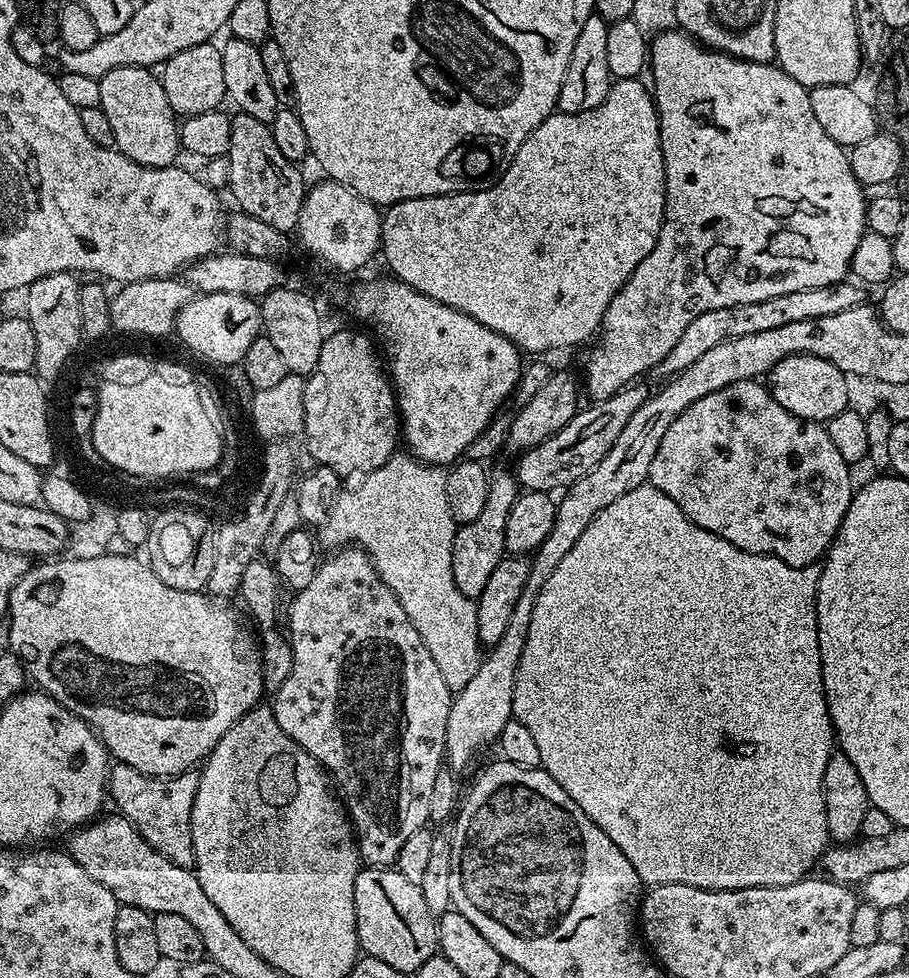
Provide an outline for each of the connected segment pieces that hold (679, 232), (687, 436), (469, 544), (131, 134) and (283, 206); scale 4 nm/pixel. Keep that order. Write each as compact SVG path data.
M665 30L661 31L653 39L650 44L650 72L652 68L652 76L656 79L656 88L654 84L654 99L656 101L656 114L660 117L660 149L662 150L662 158L664 159L664 224L660 227L658 234L658 242L654 246L654 250L650 250L650 254L646 254L646 258L642 258L642 262L638 262L638 266L634 270L634 274L630 274L630 278L618 290L618 294L614 294L614 298L610 302L610 306L606 306L606 314L604 321L601 322L598 335L595 337L594 345L596 349L588 356L588 361L584 364L584 380L582 376L582 384L588 387L588 392L592 395L593 401L605 400L610 398L616 392L625 391L633 383L635 376L640 376L643 372L659 369L660 364L666 358L666 354L670 354L670 350L674 350L674 342L678 342L678 338L682 338L682 330L686 330L686 326L690 326L690 322L694 322L694 318L698 318L698 314L706 314L706 310L722 310L730 306L738 306L746 302L762 302L766 298L774 298L778 294L794 294L794 290L806 290L807 288L829 288L832 284L841 283L849 275L852 267L852 259L854 258L854 250L858 250L858 242L866 231L868 222L868 200L864 192L865 185L857 180L856 175L852 173L852 167L848 161L848 152L838 142L834 142L834 138L830 138L830 134L826 134L826 130L822 130L818 118L814 118L814 109L810 107L810 98L808 97L809 89L803 84L798 83L794 78L790 78L784 73L784 69L771 64L752 64L748 60L736 60L733 56L725 56L719 52L711 51L701 46L697 41L693 40L687 32L683 30Z
M743 380L698 398L662 434L647 483L674 498L698 526L747 552L773 556L795 568L816 564L827 553L852 501L853 469L838 454L823 423L803 420L778 406L763 383Z
M504 468L489 475L490 494L486 494L486 507L474 518L474 522L459 525L452 533L452 573L454 586L466 596L473 598L482 594L486 582L494 566L504 559L504 531L506 518L510 518L510 510L514 510L514 502L520 497L522 491L515 475Z
M126 66L118 70L110 70L100 79L100 109L106 114L110 127L114 129L114 147L126 158L151 168L170 168L177 163L176 155L181 155L180 129L178 117L172 111L170 102L166 102L166 90L159 75L146 68Z
M233 115L227 158L230 162L228 188L236 199L235 207L250 218L258 218L258 222L266 222L266 226L274 226L274 230L295 233L304 205L306 183L303 174L296 169L299 167L279 152L271 127L258 122L258 118Z

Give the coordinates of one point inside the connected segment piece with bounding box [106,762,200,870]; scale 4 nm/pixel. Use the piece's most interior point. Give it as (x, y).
(159, 808)

